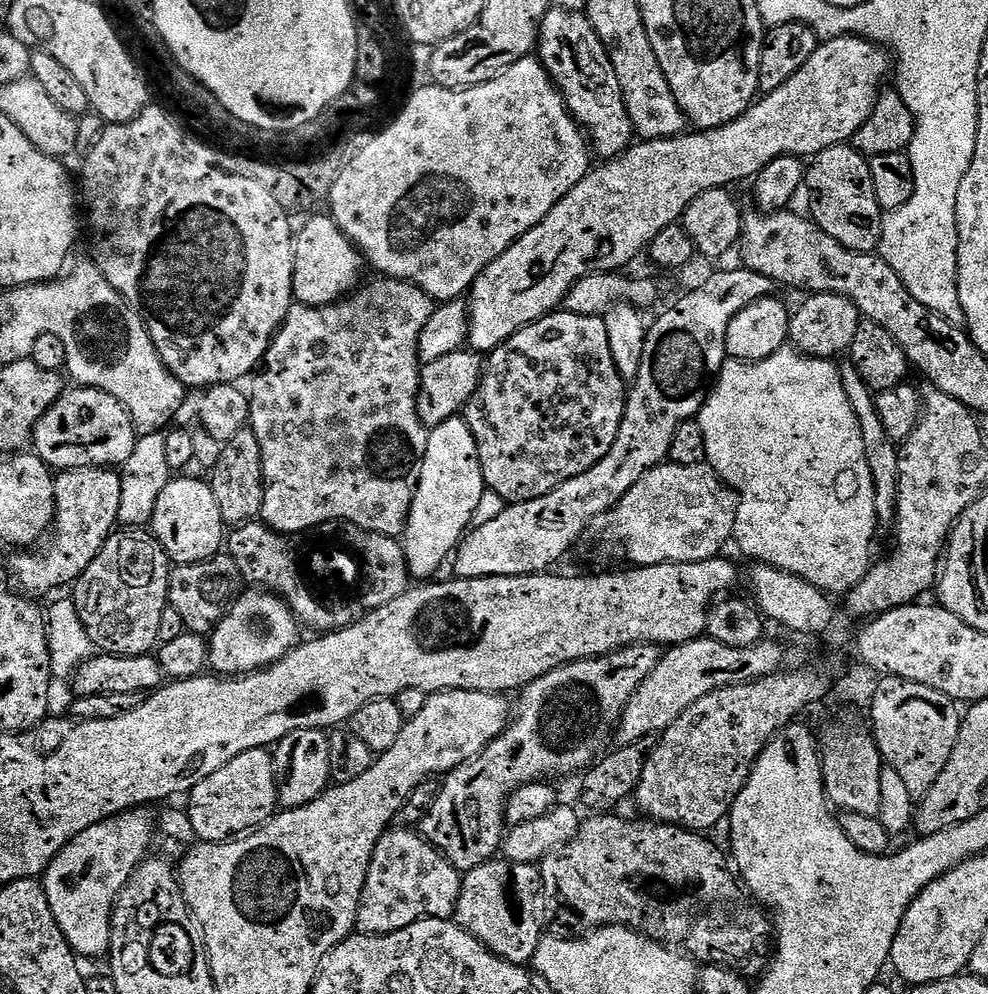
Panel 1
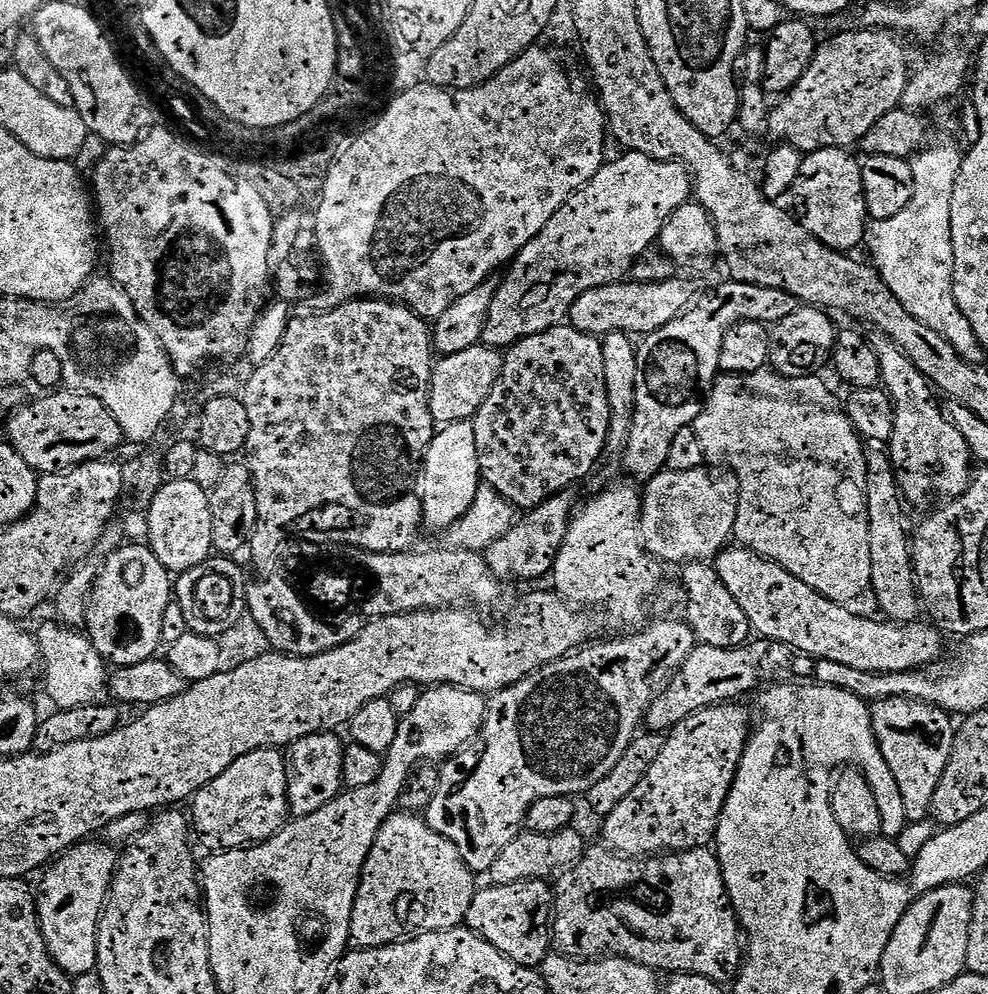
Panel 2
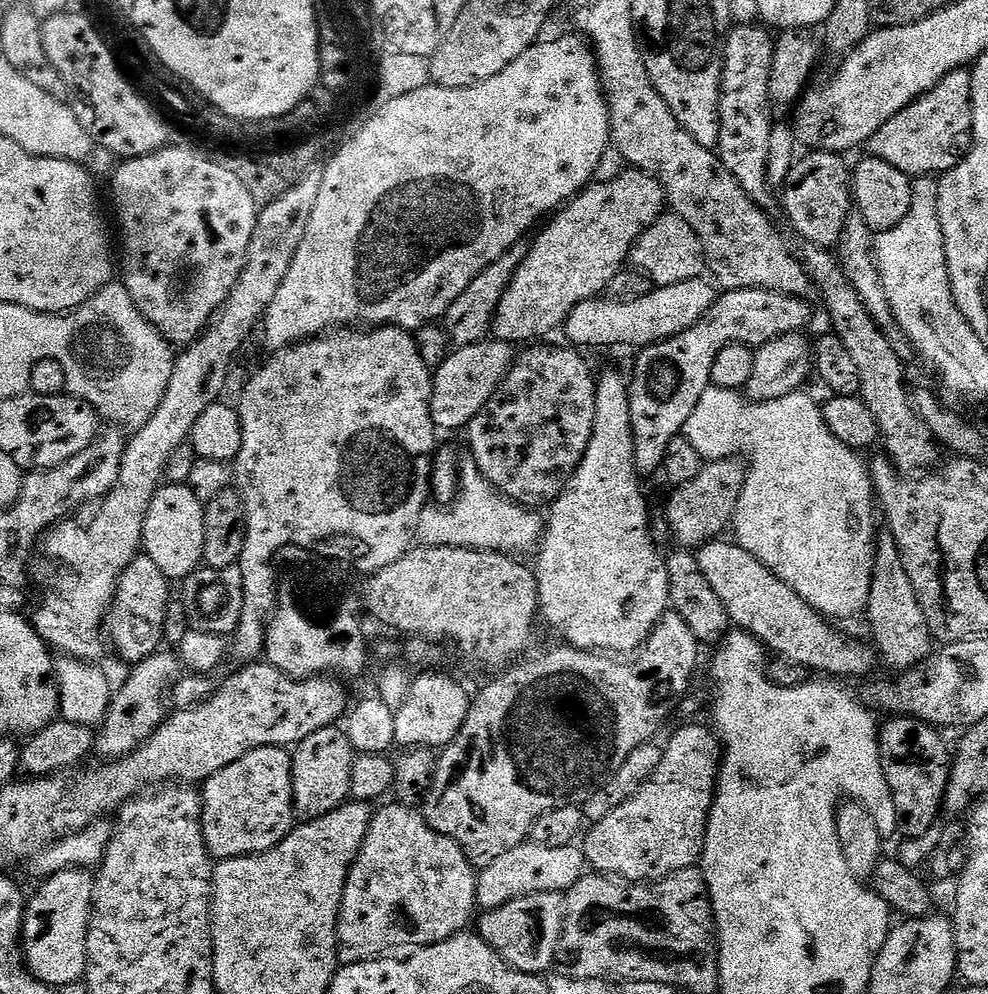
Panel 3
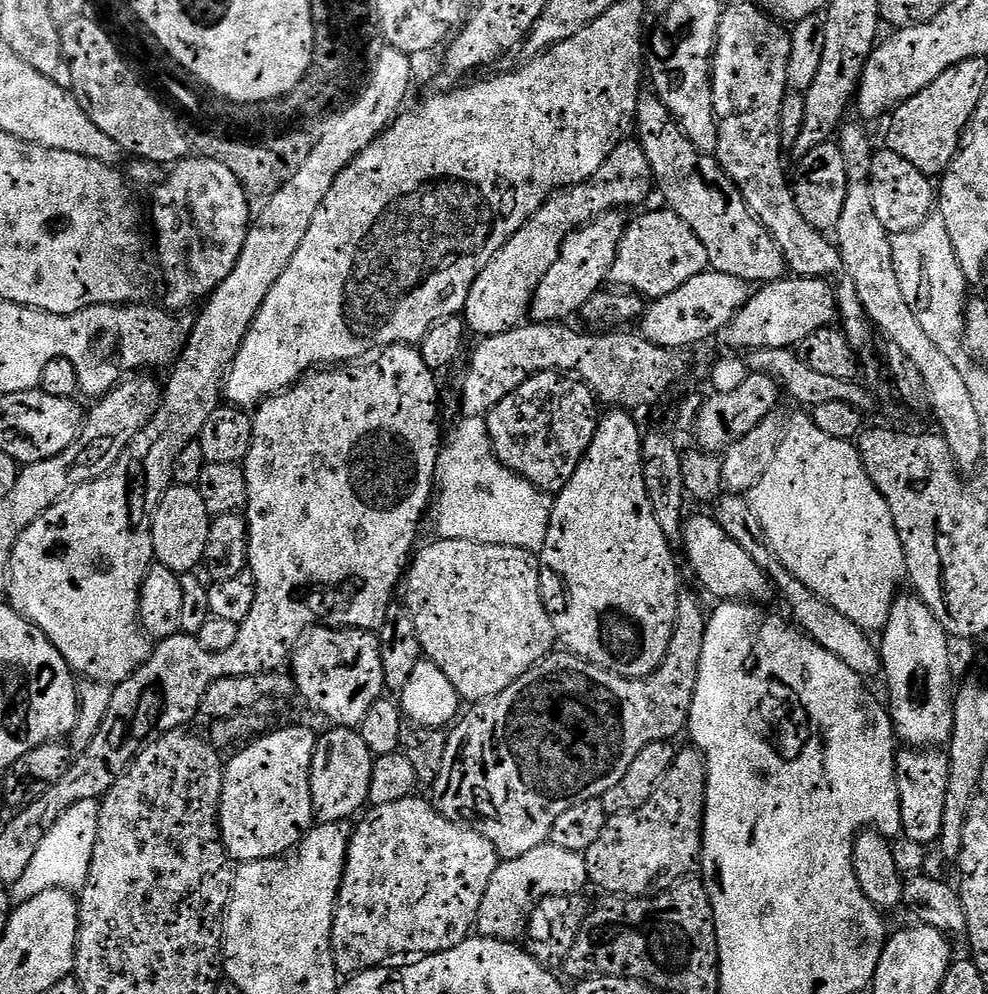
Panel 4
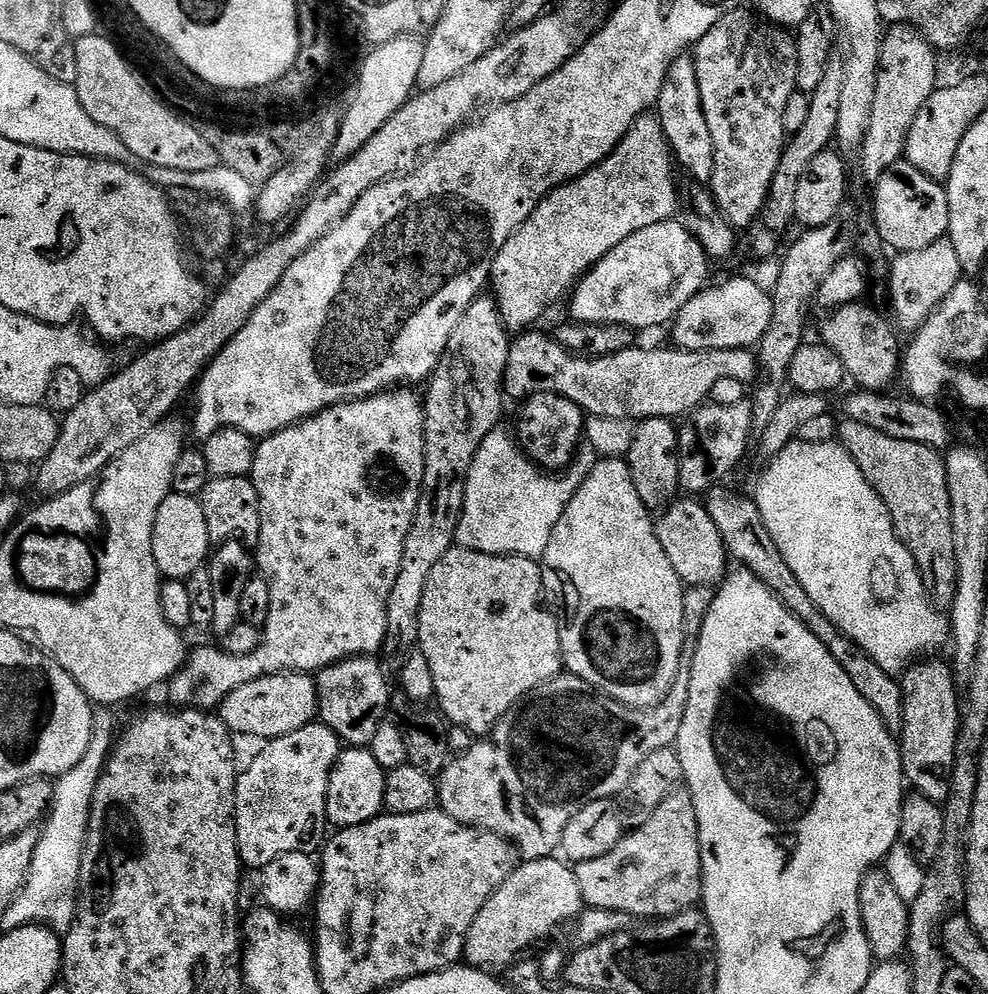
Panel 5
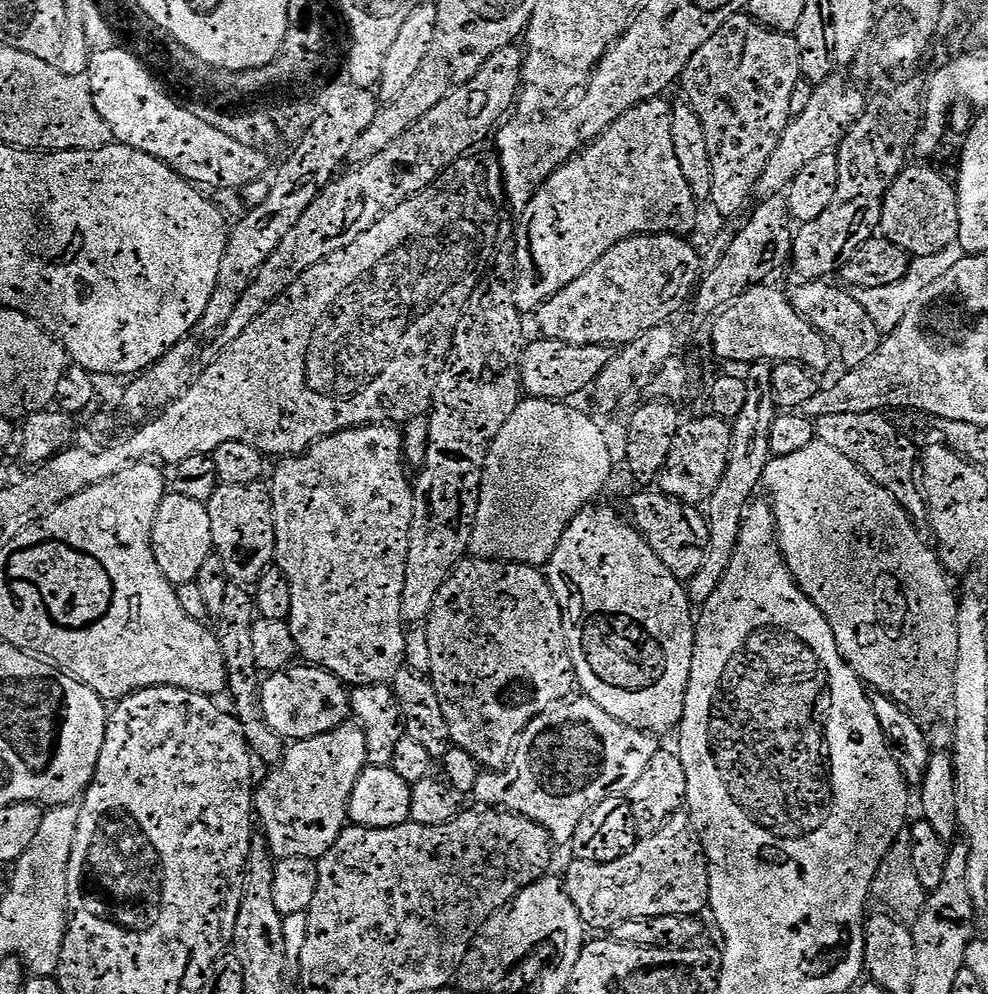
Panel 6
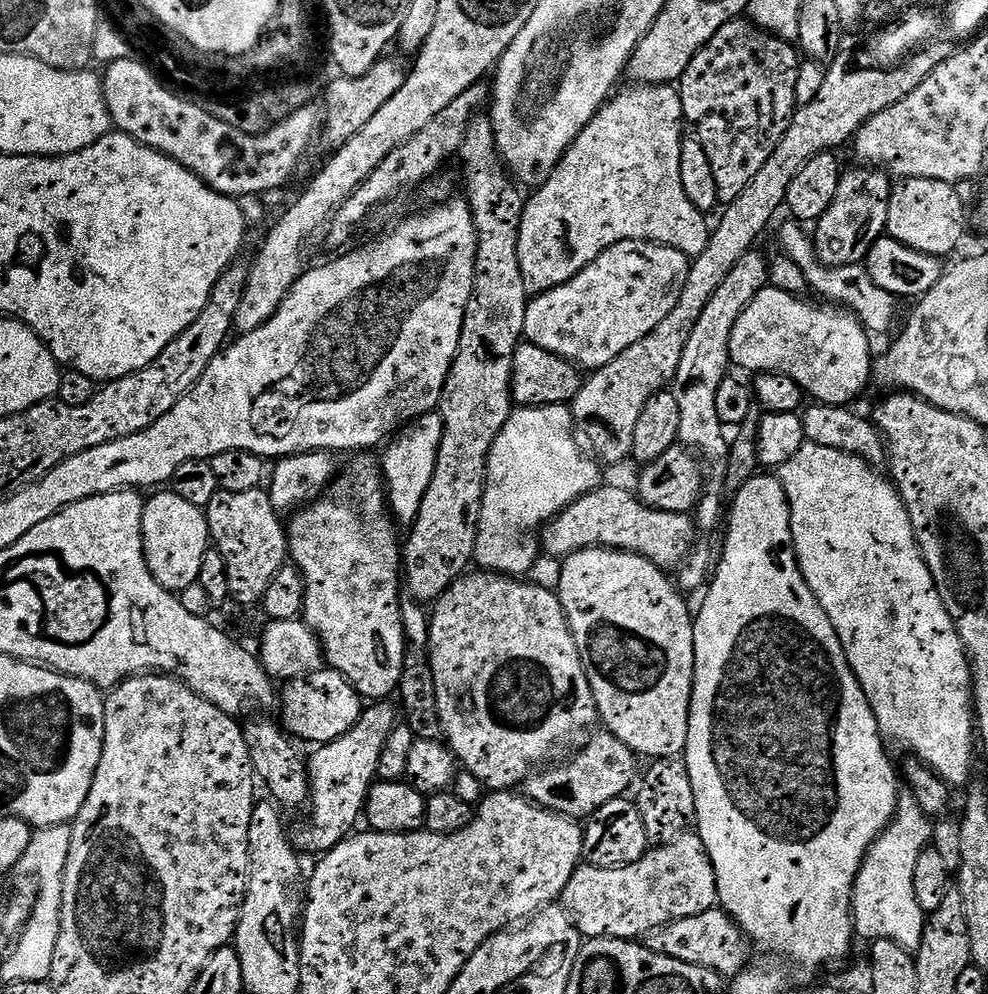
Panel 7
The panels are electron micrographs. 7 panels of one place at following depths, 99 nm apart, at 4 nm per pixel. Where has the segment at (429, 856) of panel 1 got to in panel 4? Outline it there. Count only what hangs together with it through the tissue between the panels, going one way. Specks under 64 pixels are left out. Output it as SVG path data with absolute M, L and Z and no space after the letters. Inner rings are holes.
M409 798L389 804L377 804L371 809L373 812L356 829L354 827L351 829L348 857L344 863L344 877L340 883L340 893L336 896L336 909L332 923L332 957L336 963L336 971L341 977L351 978L361 972L383 969L388 966L384 964L390 963L395 956L423 958L445 952L469 939L470 933L476 927L476 915L482 906L486 886L490 886L490 878L494 878L496 867L502 862L502 857L496 853L495 846L489 840L482 838L482 834L478 834L473 828L465 828L462 824L450 822L445 816L438 814L427 799L424 799L425 801L416 799Z

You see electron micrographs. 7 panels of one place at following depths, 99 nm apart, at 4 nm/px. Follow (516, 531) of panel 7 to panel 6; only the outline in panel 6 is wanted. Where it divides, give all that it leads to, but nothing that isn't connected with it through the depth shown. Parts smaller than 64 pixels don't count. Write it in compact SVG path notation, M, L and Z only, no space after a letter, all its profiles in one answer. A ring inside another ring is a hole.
M521 399L520 405L506 418L506 426L488 447L484 477L480 483L478 514L472 531L473 557L502 560L513 564L547 565L566 526L608 484L612 476L612 448L608 436L580 408L568 402Z

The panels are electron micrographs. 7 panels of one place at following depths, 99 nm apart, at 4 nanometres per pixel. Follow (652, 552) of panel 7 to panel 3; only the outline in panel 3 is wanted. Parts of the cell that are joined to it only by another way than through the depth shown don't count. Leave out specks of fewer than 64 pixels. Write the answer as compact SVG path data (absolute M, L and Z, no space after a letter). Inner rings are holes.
M717 538L703 549L702 559L704 561L704 572L712 579L720 597L728 605L731 617L736 620L737 625L743 626L753 636L759 638L765 645L777 648L780 652L785 652L788 656L793 656L796 660L801 660L804 664L809 664L812 668L821 668L824 674L840 674L836 672L868 672L872 668L872 652L868 648L863 648L860 644L855 644L852 640L847 640L836 628L831 628L827 624L825 617L819 608L812 606L805 600L788 581L776 575L771 568L767 568L761 560L752 555L739 543L727 544L727 539Z

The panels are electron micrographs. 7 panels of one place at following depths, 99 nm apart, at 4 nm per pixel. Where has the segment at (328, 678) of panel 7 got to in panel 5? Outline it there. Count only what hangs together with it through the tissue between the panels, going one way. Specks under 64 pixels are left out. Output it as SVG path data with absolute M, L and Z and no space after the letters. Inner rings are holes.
M280 672L255 679L232 691L220 701L218 715L233 735L246 734L270 741L313 723L318 709L315 679L309 673Z

